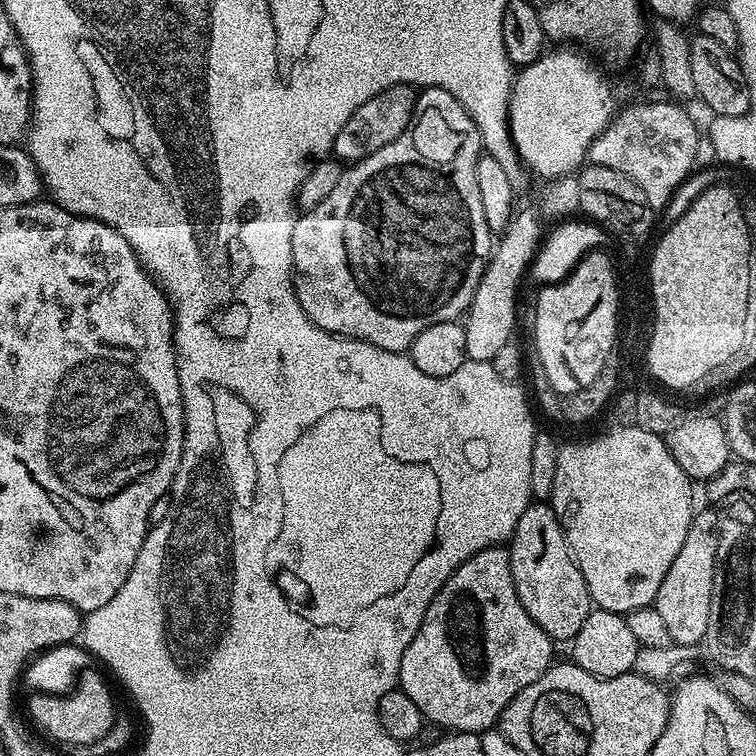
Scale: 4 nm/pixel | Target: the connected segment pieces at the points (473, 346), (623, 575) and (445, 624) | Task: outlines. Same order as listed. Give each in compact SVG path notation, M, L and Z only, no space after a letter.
M517 211L508 228L499 237L492 259L480 280L472 299L472 307L466 313L466 354L472 362L491 362L494 354L513 339L512 327L516 324L516 287L526 276L533 256L542 243L542 231L532 212Z
M638 427L613 428L605 433L581 444L565 443L561 447L550 503L578 570L582 570L582 578L588 583L593 605L607 612L627 614L654 604L658 588L690 530L694 484L682 466L674 462L665 437Z
M507 547L484 548L462 562L430 602L418 634L414 634L402 654L398 687L422 710L429 725L437 724L444 728L440 730L452 734L487 732L499 721L510 701L526 690L530 682L538 682L545 670L552 667L552 648L554 642L546 630L526 614L518 590L514 590Z

